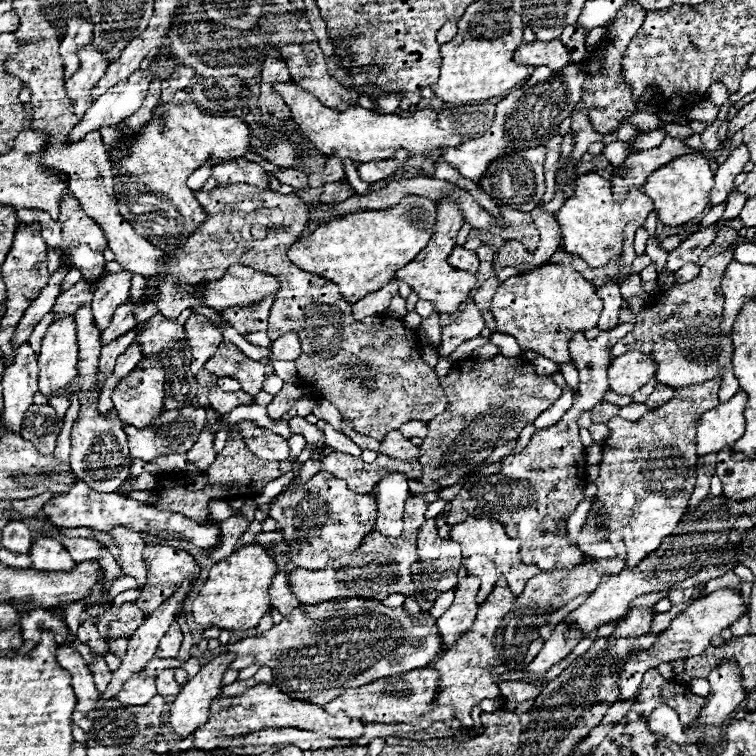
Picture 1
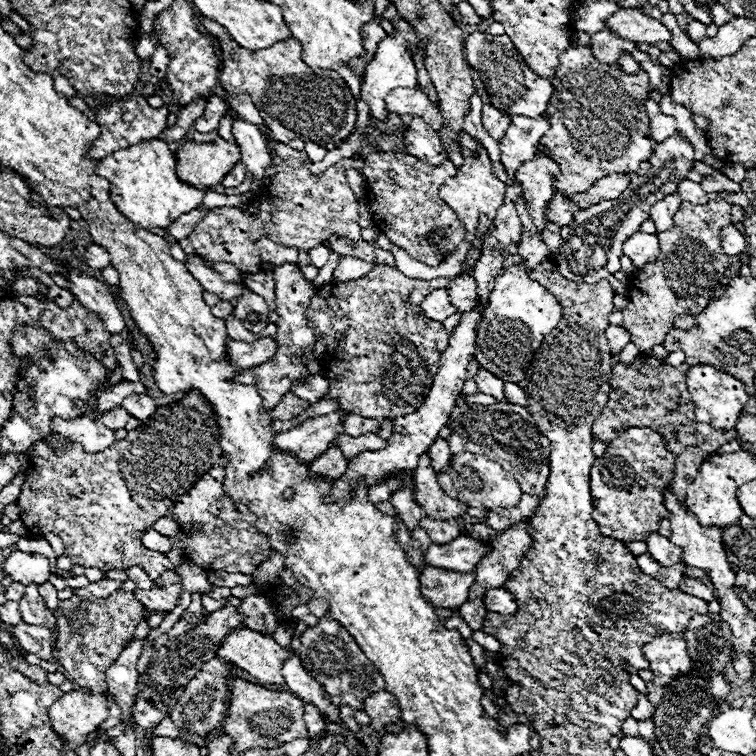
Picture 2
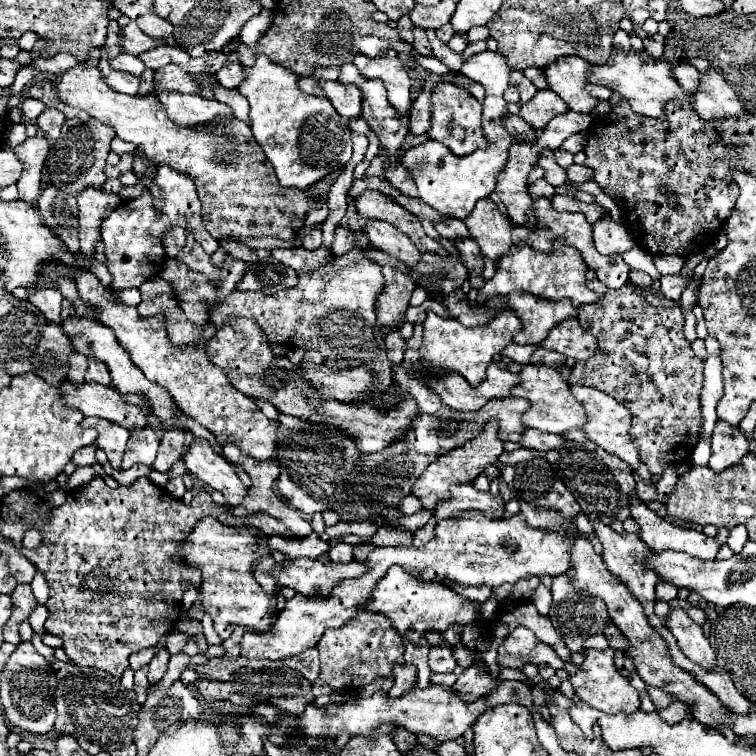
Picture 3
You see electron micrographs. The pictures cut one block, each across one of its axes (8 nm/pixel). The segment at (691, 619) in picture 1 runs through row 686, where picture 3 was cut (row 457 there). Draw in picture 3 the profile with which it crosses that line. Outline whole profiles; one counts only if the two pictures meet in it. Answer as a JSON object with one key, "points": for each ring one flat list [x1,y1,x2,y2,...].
{"points":[[574,384,574,386,570,386,570,390,572,390,574,398,576,398,576,400,584,406,584,410,586,410,586,418,588,418,588,420,586,420,586,424,582,426,582,432,588,436,588,440,592,440,594,444,598,444,600,448,604,448,606,452,610,452,610,454,622,458,630,468,638,468,640,456,638,456,636,446,632,444,630,436,628,436,628,428,630,428,630,422,632,422,632,418,628,416,628,410,626,410,620,402,612,400,612,396,608,396,608,394,600,392,600,390,596,390,596,388]]}

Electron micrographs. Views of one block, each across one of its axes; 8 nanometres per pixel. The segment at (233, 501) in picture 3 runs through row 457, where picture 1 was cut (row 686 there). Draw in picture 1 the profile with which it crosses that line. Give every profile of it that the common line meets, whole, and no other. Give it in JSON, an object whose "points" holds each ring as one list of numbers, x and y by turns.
{"points":[[220,654,208,664,202,666,202,670,182,686,180,694,172,702,170,708,170,726,180,736,190,736,196,728,200,728,210,714,210,702,220,694,220,680,224,670,228,668,228,662,232,662,234,654]]}

